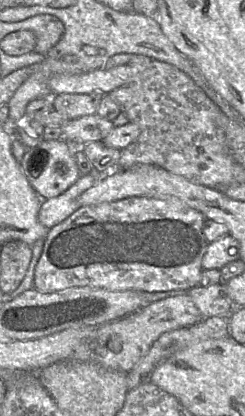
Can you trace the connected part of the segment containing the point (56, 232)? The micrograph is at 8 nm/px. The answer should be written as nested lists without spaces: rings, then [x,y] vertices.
[[[130,197],[80,207],[64,221],[49,229],[35,268],[34,289],[52,293],[89,286],[109,291],[135,290],[156,293],[188,291],[200,285],[202,259],[208,242],[203,234],[205,216],[178,198]]]

